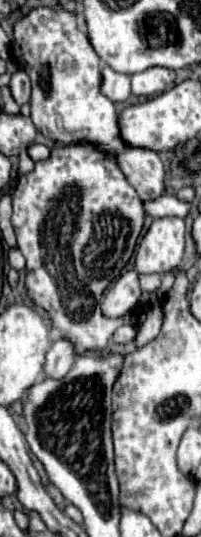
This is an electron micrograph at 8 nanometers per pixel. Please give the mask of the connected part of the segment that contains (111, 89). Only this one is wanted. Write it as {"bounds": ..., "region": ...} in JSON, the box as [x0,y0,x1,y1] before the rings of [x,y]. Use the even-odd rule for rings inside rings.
{"bounds":[102,65,132,101],"region":[[[106,65],[102,69],[102,93],[112,101],[126,101],[132,95],[130,75],[118,73]]]}

